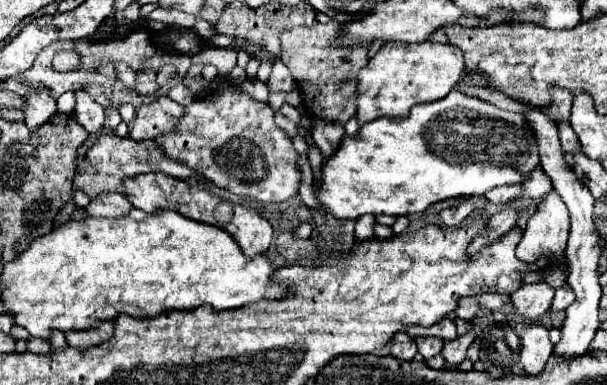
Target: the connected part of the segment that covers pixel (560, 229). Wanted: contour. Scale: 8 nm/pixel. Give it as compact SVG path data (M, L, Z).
M550 191L544 201L538 205L538 211L528 219L528 227L516 247L516 257L524 263L536 263L538 259L546 259L548 265L544 271L554 271L556 275L542 275L540 281L548 283L550 287L558 289L558 287L564 287L566 285L566 275L564 269L566 269L566 259L564 259L564 249L566 249L566 241L568 241L568 231L570 231L570 217L568 217L568 211L566 211L566 205L562 203L560 195L556 191Z

